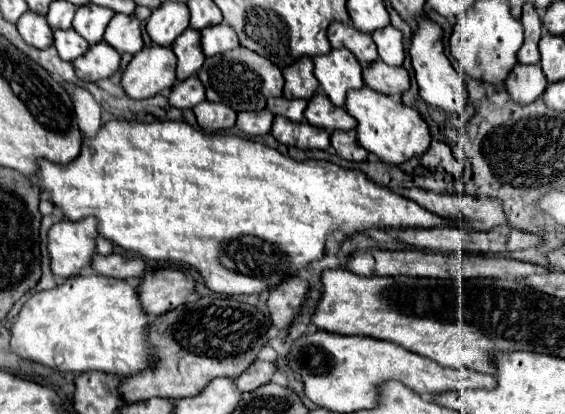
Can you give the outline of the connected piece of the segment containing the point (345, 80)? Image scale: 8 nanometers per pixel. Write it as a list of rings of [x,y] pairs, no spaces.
[[[346,48],[332,50],[324,56],[314,56],[314,76],[334,106],[344,106],[346,92],[362,88],[362,66]]]

